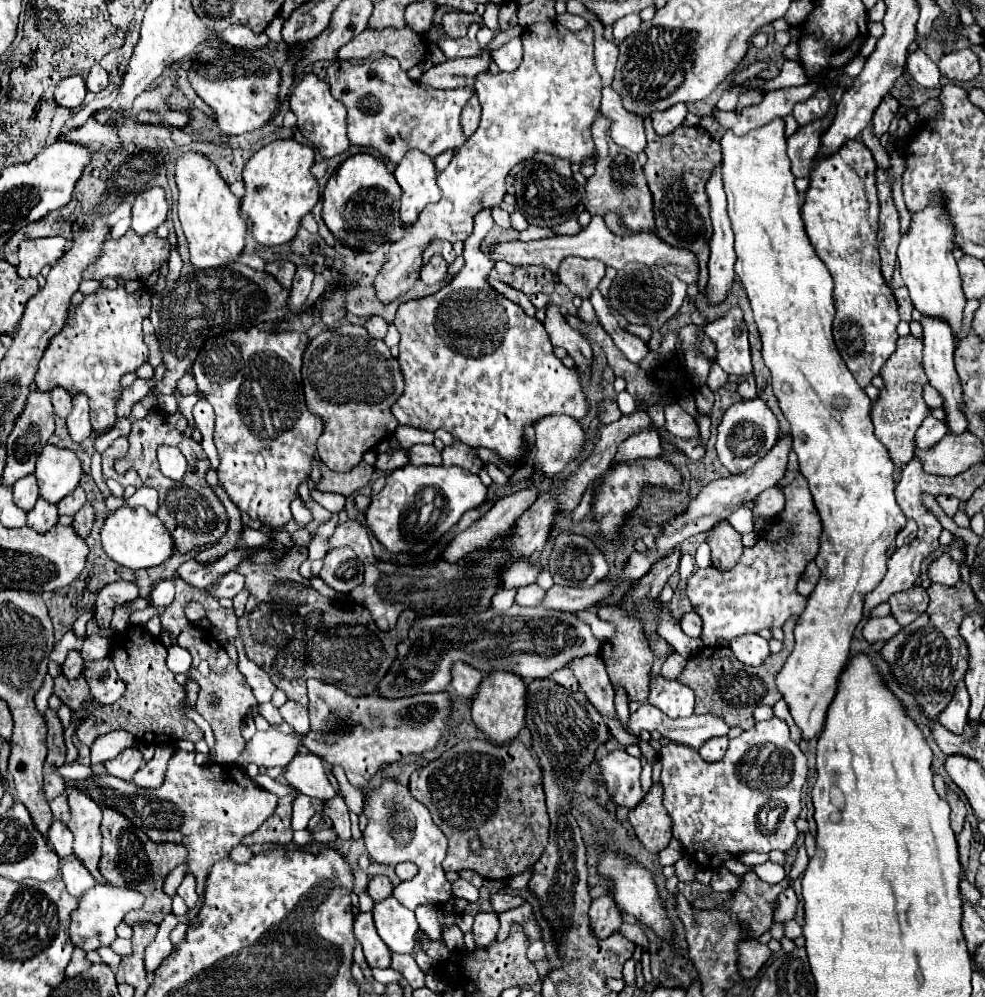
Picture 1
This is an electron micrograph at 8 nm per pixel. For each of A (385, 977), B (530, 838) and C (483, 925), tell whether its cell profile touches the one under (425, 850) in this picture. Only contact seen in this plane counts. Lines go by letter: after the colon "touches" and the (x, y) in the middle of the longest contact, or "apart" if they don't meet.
A: apart
B: touches (434, 824)
C: apart

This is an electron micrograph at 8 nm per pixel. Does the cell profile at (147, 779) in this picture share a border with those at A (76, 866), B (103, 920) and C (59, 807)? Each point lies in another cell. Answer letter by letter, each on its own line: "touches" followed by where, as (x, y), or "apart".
A: apart
B: apart
C: apart

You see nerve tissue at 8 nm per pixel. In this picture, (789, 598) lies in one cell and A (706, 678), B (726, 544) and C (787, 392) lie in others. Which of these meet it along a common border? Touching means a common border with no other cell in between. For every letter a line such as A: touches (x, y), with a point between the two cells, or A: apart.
A: touches (788, 619)
B: touches (728, 567)
C: touches (816, 512)

